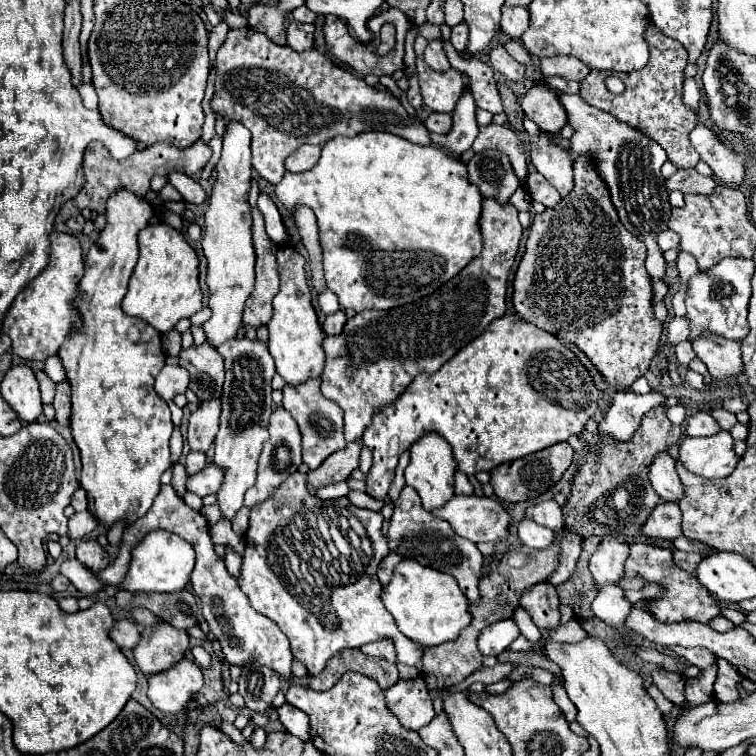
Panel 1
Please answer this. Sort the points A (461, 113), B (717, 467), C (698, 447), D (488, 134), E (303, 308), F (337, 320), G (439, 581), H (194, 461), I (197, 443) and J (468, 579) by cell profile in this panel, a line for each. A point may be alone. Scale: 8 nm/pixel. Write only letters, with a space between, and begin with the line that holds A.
A
B C
D
E
F
G
H
I
J

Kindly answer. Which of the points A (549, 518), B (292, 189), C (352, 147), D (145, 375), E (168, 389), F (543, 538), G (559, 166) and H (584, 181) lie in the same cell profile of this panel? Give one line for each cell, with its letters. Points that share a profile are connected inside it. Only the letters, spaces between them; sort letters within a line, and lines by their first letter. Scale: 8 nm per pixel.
A
B C
D
E
F
G
H

